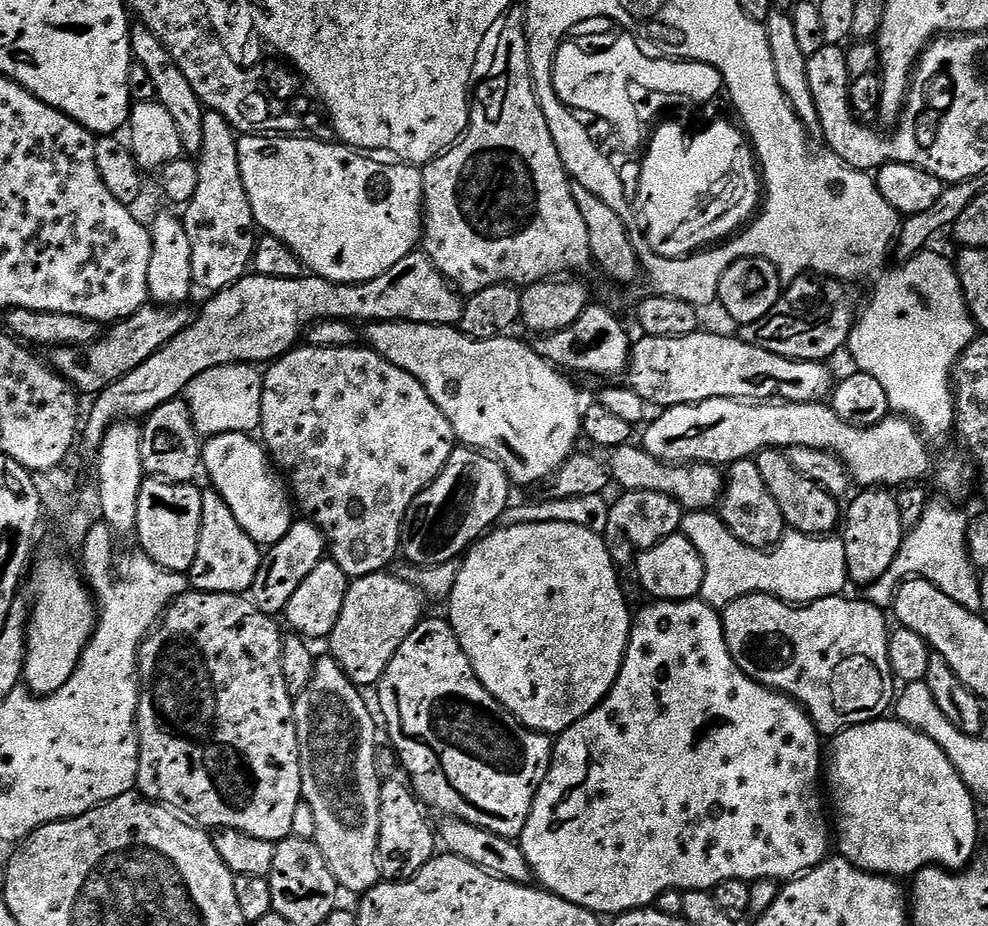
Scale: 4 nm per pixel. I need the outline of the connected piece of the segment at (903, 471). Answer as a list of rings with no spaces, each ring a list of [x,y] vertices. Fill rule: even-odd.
[[[710,398],[697,404],[679,404],[673,408],[665,408],[659,415],[652,425],[649,423],[643,429],[642,447],[654,454],[654,458],[667,460],[670,464],[731,466],[740,460],[755,457],[764,448],[787,450],[794,446],[810,446],[833,452],[847,466],[848,473],[857,485],[860,484],[861,489],[892,490],[923,481],[923,476],[932,468],[932,456],[928,453],[929,441],[911,420],[895,414],[889,414],[885,420],[869,428],[859,428],[850,426],[850,422],[842,422],[842,418],[834,414],[831,403],[828,402],[749,402],[732,398]]]

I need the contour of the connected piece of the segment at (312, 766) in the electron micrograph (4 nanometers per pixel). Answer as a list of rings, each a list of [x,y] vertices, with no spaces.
[[[324,654],[324,657],[321,655],[317,659],[310,682],[306,682],[306,688],[294,698],[294,722],[298,730],[300,769],[302,770],[302,790],[300,794],[303,803],[308,804],[310,810],[314,810],[315,842],[318,850],[322,850],[322,854],[326,858],[326,866],[330,866],[330,874],[334,874],[336,883],[340,885],[345,893],[356,892],[355,894],[368,892],[375,884],[381,883],[380,867],[376,861],[378,858],[378,814],[380,813],[380,786],[382,783],[382,775],[380,776],[379,770],[376,769],[376,724],[378,728],[378,720],[374,712],[374,717],[372,717],[372,712],[368,709],[364,696],[365,693],[357,688],[354,682],[350,682],[350,678],[346,678],[342,666],[338,666],[334,657],[331,654]]]

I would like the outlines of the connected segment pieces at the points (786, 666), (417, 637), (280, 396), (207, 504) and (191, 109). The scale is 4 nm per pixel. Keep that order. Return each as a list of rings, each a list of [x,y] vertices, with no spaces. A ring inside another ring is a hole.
[[[761,592],[754,594],[746,594],[742,598],[738,598],[734,602],[730,602],[722,610],[722,619],[724,621],[724,633],[726,634],[726,646],[730,646],[730,654],[734,658],[734,662],[738,662],[738,666],[750,678],[754,678],[759,684],[764,684],[767,688],[772,688],[776,692],[783,692],[786,696],[791,696],[805,712],[808,713],[814,723],[816,723],[816,731],[821,737],[832,738],[838,732],[845,732],[847,728],[853,728],[859,724],[865,724],[871,720],[883,717],[884,712],[893,707],[894,697],[898,692],[898,681],[892,674],[890,666],[890,658],[888,657],[888,633],[890,631],[890,623],[886,617],[885,609],[879,608],[876,604],[871,604],[867,598],[860,600],[847,600],[847,595],[841,594],[831,596],[830,598],[822,598],[816,600],[812,604],[797,606],[795,604],[787,604],[786,601],[780,600],[776,596],[767,596]]]
[[[425,618],[421,620],[420,625],[402,642],[402,646],[398,646],[394,658],[390,658],[390,666],[386,666],[386,674],[382,674],[378,691],[380,691],[381,712],[379,712],[379,715],[382,717],[383,727],[384,724],[388,727],[388,736],[392,739],[393,746],[400,751],[400,760],[404,763],[405,770],[408,771],[409,777],[407,776],[407,779],[421,801],[429,809],[437,808],[438,811],[444,812],[440,814],[451,813],[455,819],[465,820],[474,826],[482,826],[494,834],[502,834],[503,836],[511,836],[513,838],[519,837],[521,830],[526,826],[526,818],[530,814],[534,798],[538,794],[538,790],[542,786],[542,782],[552,765],[554,740],[551,735],[528,728],[514,713],[502,707],[484,689],[478,674],[474,674],[474,666],[470,666],[470,658],[466,658],[466,654],[454,634],[452,625],[448,623],[447,619],[431,620],[431,618]]]
[[[297,346],[285,356],[271,361],[264,372],[262,414],[258,432],[266,445],[271,463],[282,473],[283,479],[290,489],[291,499],[294,501],[299,515],[311,520],[316,525],[316,529],[325,538],[327,555],[349,578],[383,572],[397,559],[400,552],[400,531],[404,525],[406,510],[410,510],[410,502],[414,502],[414,498],[418,498],[418,494],[422,494],[422,490],[426,490],[426,486],[430,486],[434,482],[434,478],[438,478],[438,474],[446,466],[450,454],[458,446],[456,435],[450,426],[450,418],[446,418],[446,414],[442,414],[442,410],[438,410],[438,406],[434,406],[434,398],[430,398],[430,394],[426,394],[426,386],[422,386],[422,382],[418,382],[418,378],[414,378],[406,370],[394,366],[385,356],[379,356],[367,346],[351,348]]]
[[[215,490],[205,491],[202,498],[202,530],[198,534],[198,554],[194,558],[194,566],[190,566],[186,574],[189,585],[197,592],[235,596],[251,593],[261,559],[261,545],[250,538],[246,530],[242,530],[238,518],[234,518],[234,510],[226,506],[226,502]]]
[[[133,23],[130,31],[132,33],[132,59],[135,63],[141,64],[154,81],[155,101],[170,113],[174,136],[179,147],[181,144],[188,151],[185,153],[189,157],[199,157],[202,150],[202,118],[206,111],[203,102],[198,98],[198,94],[194,94],[190,82],[186,82],[186,74],[182,74],[182,70],[178,70],[178,62],[174,62],[170,50],[166,50],[162,46],[162,42],[158,42],[158,38],[154,38],[154,34],[150,34],[150,30],[145,24]]]

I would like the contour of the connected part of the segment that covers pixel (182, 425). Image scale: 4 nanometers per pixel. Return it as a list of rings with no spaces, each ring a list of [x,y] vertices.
[[[187,399],[166,402],[143,417],[140,437],[142,466],[149,477],[168,480],[171,484],[187,484],[197,479],[196,471],[199,473],[202,468],[202,440],[192,424]]]

